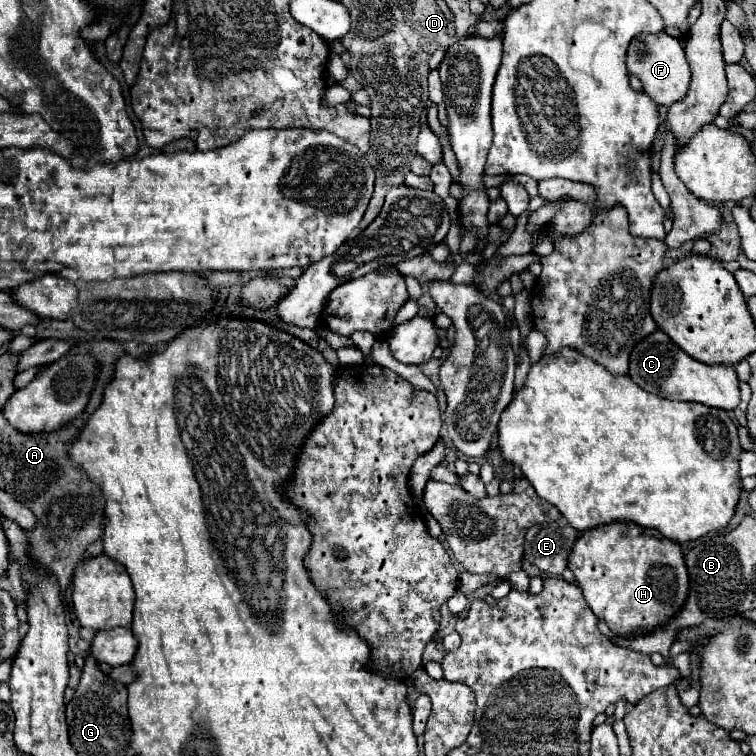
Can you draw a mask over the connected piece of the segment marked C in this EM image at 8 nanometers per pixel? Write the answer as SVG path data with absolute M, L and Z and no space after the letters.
M662 330L646 336L630 354L630 370L628 376L646 392L670 398L670 400L688 400L700 402L714 408L734 410L740 402L738 378L732 366L728 364L702 364L690 358L684 350L680 350Z

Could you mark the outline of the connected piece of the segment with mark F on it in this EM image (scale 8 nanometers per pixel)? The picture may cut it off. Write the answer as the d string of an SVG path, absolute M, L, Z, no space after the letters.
M658 32L658 34L638 34L630 46L628 46L628 58L626 58L626 66L628 72L634 74L642 86L644 92L656 102L656 104L664 104L670 106L678 100L682 100L688 92L688 82L690 82L690 68L684 56L684 48L680 46L680 42L672 36L668 36L666 32Z

